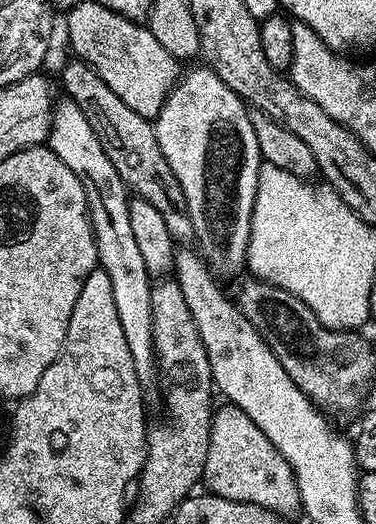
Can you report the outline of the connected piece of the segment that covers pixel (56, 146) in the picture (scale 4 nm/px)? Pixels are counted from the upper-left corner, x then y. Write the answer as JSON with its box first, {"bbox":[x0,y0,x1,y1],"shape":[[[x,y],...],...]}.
{"bbox":[46,98,161,394],"shape":[[[63,98],[56,103],[46,147],[51,148],[53,154],[57,154],[57,158],[61,158],[61,162],[65,162],[69,170],[73,170],[73,174],[77,174],[85,190],[87,217],[91,220],[91,229],[95,235],[98,267],[109,274],[109,282],[113,286],[113,302],[117,305],[117,318],[121,318],[125,343],[129,345],[129,354],[133,354],[133,370],[137,370],[137,378],[144,393],[151,394],[161,384],[151,329],[153,276],[147,272],[136,239],[133,238],[133,226],[129,222],[129,189],[121,174],[117,174],[117,166],[109,162],[109,154],[101,150],[101,141],[97,139],[97,134],[93,134],[93,126],[89,126],[89,118],[81,114],[81,106],[77,106],[77,102]]]}

